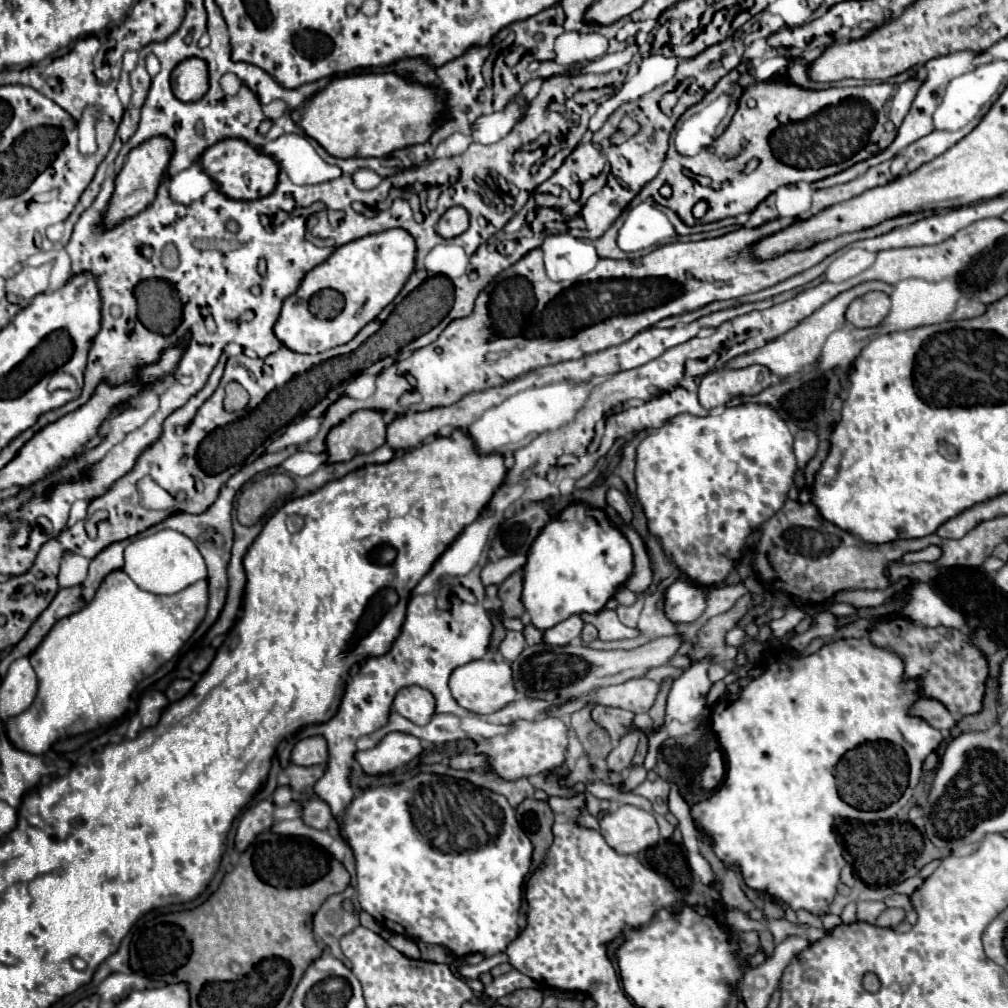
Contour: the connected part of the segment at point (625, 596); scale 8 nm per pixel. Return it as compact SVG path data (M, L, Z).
M622 586L622 588L618 588L618 592L614 594L614 598L616 598L616 602L622 604L622 606L632 606L632 604L638 600L638 594L632 592L632 590L628 590L626 586Z

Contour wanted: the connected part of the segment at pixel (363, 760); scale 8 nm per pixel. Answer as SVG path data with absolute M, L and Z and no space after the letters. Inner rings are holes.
M388 734L374 748L356 752L356 762L368 776L380 776L408 764L422 752L418 738L410 734Z

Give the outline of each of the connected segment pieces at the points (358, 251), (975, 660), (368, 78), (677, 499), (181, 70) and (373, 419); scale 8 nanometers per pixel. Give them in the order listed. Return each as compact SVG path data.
M402 228L384 230L338 246L328 260L312 268L300 282L300 288L284 300L274 324L276 338L300 354L320 354L350 342L398 296L414 270L414 258L416 242Z
M894 616L878 622L878 626L870 630L870 642L876 648L886 648L904 660L904 680L916 680L922 696L942 702L950 712L960 716L974 714L982 708L984 682L988 676L986 658L982 658L982 652L974 650L974 646L966 642L966 634L960 630L944 626L920 628L908 618Z
M358 74L334 78L326 88L308 98L298 110L298 126L330 156L372 158L426 142L442 108L442 96L434 88L408 82L398 74Z
M748 402L706 418L680 414L644 438L636 458L636 496L646 512L650 532L662 540L670 562L692 582L710 586L720 584L736 566L748 534L782 508L796 468L794 436L786 420L770 404Z
M200 58L180 62L172 72L174 96L182 102L196 102L208 92L208 68Z
M358 410L348 420L340 422L338 426L334 426L334 430L330 430L326 438L326 452L330 454L328 462L346 462L354 458L356 454L374 452L384 444L386 444L386 422L382 418L382 412L380 410Z

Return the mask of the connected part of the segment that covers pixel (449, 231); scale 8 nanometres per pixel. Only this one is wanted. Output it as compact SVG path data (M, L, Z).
M454 206L444 212L444 216L436 224L436 232L442 238L454 238L460 236L468 228L468 212L460 206Z

